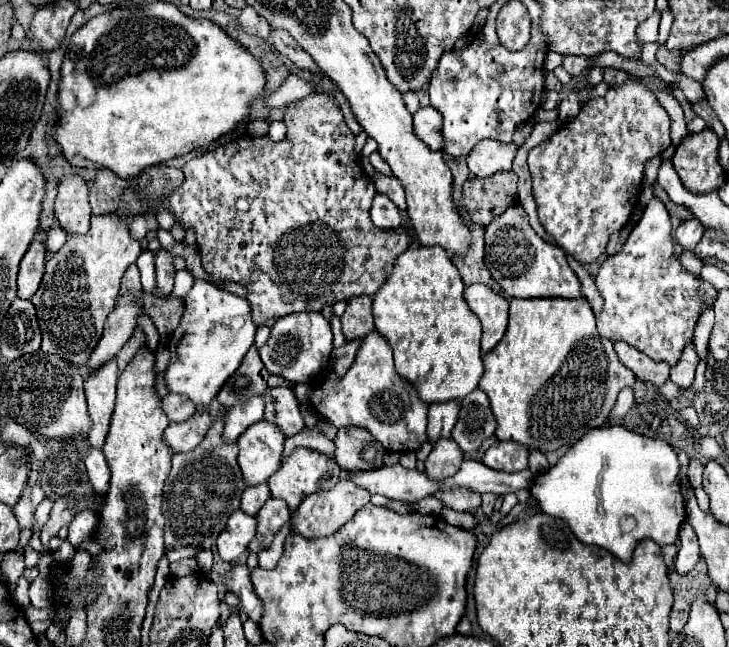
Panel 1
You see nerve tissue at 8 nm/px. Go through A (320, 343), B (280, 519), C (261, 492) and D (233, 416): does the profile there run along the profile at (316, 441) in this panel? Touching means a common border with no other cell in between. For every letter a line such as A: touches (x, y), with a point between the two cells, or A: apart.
A: apart
B: apart
C: apart
D: apart

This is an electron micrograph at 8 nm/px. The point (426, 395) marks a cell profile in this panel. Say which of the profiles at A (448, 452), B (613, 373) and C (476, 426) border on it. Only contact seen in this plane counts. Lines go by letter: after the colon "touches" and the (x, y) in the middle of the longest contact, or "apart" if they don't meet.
A: apart
B: touches (483, 370)
C: touches (468, 393)

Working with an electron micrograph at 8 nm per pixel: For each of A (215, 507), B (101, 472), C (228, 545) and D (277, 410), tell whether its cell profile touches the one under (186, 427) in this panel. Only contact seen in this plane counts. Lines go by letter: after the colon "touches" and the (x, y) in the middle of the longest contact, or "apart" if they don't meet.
A: touches (199, 442)
B: apart
C: apart
D: apart

